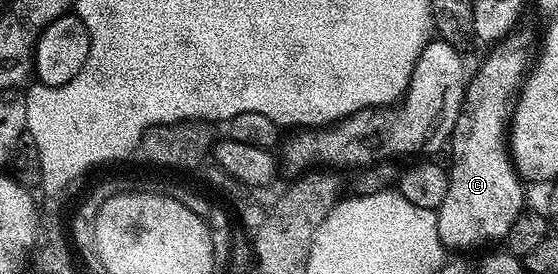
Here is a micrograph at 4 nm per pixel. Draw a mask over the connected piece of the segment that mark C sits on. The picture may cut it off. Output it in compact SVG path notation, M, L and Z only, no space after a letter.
M516 26L508 36L494 45L495 48L479 64L476 72L470 73L463 94L463 109L459 111L457 122L451 131L449 153L449 194L437 210L437 234L444 249L475 248L478 244L487 244L490 240L502 241L525 211L523 205L524 181L516 171L515 162L509 147L509 129L515 117L515 107L523 95L524 85L535 67L541 51L541 36L531 28Z

